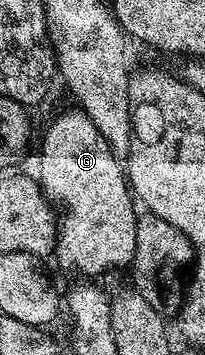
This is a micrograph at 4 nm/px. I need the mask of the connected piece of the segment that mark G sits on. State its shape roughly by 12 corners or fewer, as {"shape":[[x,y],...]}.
{"shape":[[88,113],[46,128],[35,174],[59,208],[55,259],[130,265],[139,214]]}

